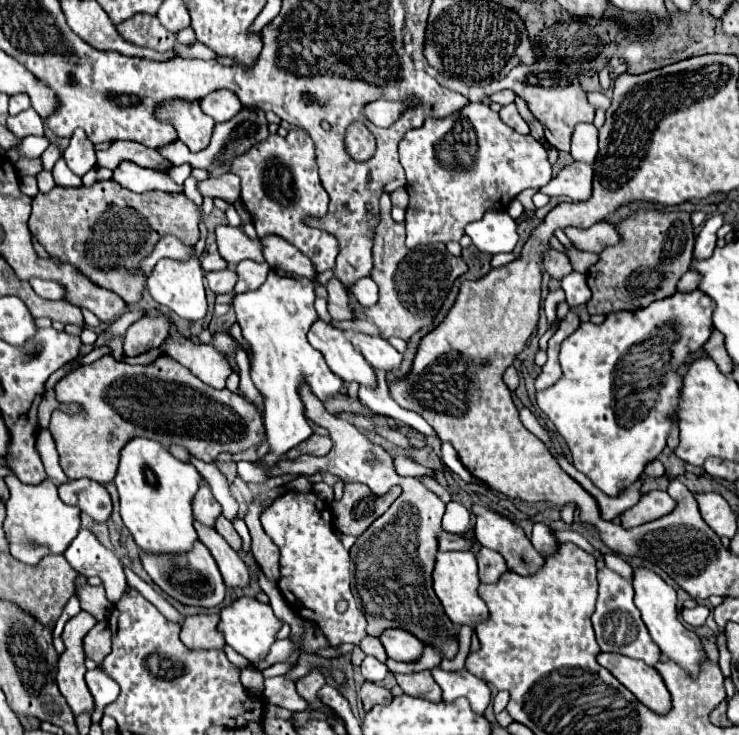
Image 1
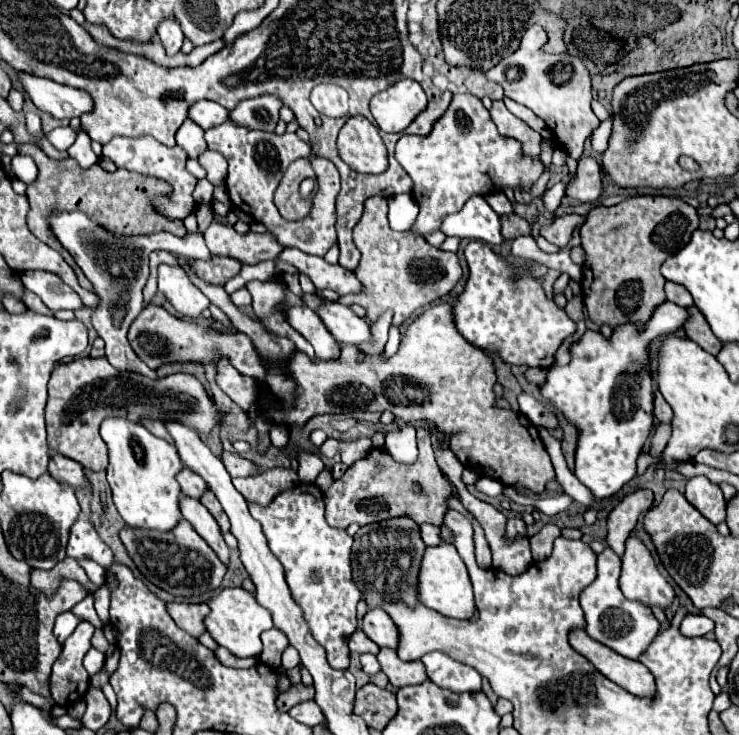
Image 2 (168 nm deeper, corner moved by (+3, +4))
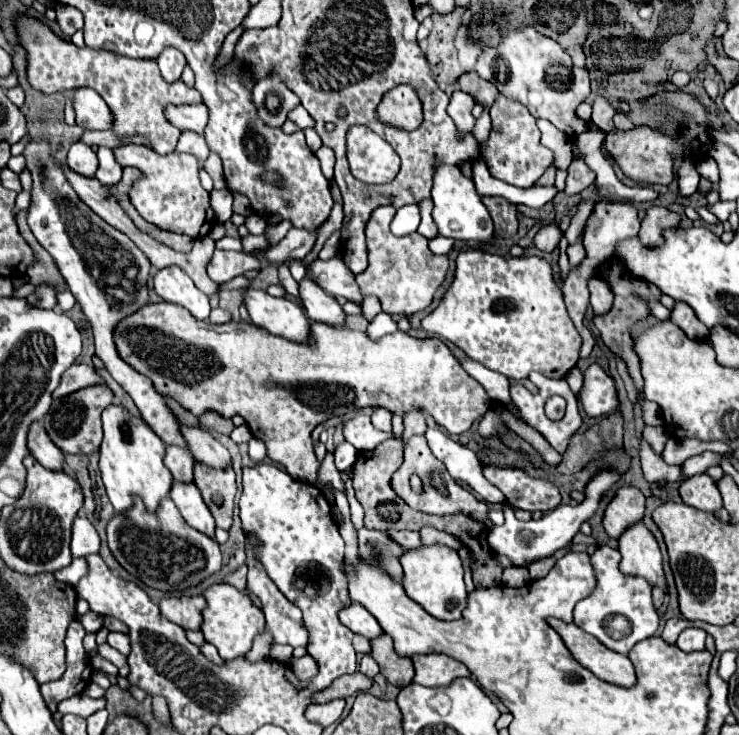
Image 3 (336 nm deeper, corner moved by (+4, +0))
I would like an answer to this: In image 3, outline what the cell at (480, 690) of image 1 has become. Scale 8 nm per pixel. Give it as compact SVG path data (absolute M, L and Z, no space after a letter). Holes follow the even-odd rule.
M427 653L427 655L413 655L415 677L413 683L423 687L443 687L449 685L455 677L469 677L469 669L443 653Z

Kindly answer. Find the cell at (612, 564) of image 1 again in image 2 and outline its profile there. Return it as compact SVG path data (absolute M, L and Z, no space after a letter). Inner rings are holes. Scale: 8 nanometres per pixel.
M640 489L632 495L626 495L608 515L608 537L606 545L618 555L624 555L624 543L628 533L634 529L640 515L644 515L654 503L650 489Z

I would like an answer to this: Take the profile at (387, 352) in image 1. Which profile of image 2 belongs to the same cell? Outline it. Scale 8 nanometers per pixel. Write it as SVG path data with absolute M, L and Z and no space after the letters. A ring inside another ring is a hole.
M326 301L318 309L320 319L328 327L328 331L340 341L340 343L350 343L350 345L362 345L372 339L370 325L366 319L354 315L350 307L344 307L334 301Z

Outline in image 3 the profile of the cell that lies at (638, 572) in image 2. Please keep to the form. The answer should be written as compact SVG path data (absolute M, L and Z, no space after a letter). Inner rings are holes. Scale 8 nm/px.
M639 521L635 525L629 525L621 537L619 537L619 551L623 555L621 559L621 571L627 575L641 575L645 577L651 585L659 585L661 589L665 589L665 575L661 569L661 551L659 545L653 537L653 533Z

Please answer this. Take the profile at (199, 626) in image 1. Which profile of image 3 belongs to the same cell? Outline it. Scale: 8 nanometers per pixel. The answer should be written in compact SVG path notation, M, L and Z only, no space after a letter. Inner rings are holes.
M203 595L167 597L167 599L161 599L159 607L169 621L181 625L183 629L197 631L201 627L201 611L205 607L205 597Z

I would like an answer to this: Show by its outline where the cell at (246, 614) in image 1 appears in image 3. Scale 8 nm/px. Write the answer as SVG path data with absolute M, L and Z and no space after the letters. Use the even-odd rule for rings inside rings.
M211 585L205 593L207 599L207 607L201 611L203 615L203 623L201 623L201 631L205 635L205 641L215 645L219 655L227 661L227 659L235 659L235 655L243 655L251 649L255 635L259 635L265 627L265 617L263 611L259 611L247 593L237 591L231 585Z

